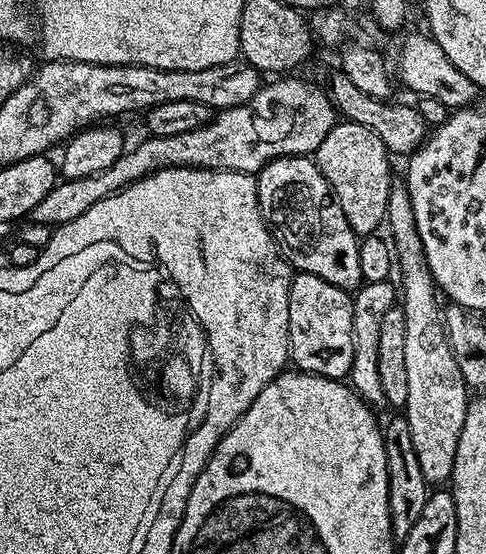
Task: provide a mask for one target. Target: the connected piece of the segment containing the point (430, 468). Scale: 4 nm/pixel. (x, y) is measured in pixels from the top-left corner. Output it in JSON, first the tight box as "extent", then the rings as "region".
{"extent":[385,185,469,485],"region":[[[403,185],[390,188],[385,225],[386,228],[389,227],[391,233],[389,239],[394,252],[397,273],[401,275],[399,303],[404,309],[406,322],[407,401],[403,408],[403,417],[408,421],[411,442],[414,444],[415,455],[425,481],[431,485],[439,485],[442,484],[439,482],[448,482],[452,478],[455,449],[458,447],[458,437],[462,432],[463,421],[466,420],[469,391],[459,373],[458,363],[450,349],[449,340],[445,336],[443,313],[440,305],[439,307],[437,305],[439,295],[436,283],[427,265],[426,254],[423,253],[422,238],[419,237],[418,226],[415,225],[414,209],[411,207],[409,193]]]}

